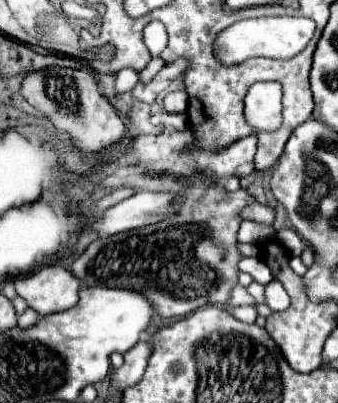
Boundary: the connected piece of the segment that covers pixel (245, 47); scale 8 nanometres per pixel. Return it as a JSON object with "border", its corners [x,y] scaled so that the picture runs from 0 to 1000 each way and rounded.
{"border":[[[743,45],[707,50],[660,74],[636,109],[636,134],[660,159],[707,159],[731,144],[867,144],[926,89],[926,50],[914,45]]]}

